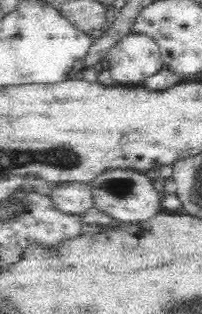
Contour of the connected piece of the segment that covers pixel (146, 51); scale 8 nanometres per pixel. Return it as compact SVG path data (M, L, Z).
M133 32L121 38L106 59L119 86L140 86L144 78L166 67L158 44L149 35Z

